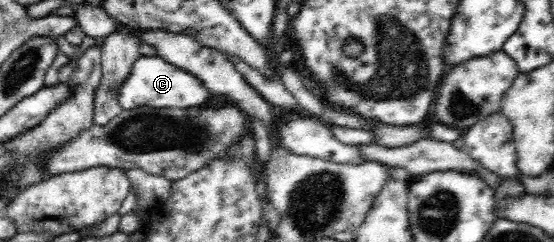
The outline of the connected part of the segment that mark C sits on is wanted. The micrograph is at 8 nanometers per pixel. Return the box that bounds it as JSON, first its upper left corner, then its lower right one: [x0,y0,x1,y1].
[116,55,215,110]

